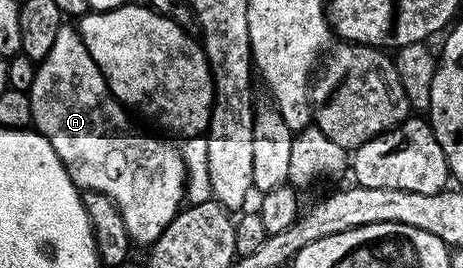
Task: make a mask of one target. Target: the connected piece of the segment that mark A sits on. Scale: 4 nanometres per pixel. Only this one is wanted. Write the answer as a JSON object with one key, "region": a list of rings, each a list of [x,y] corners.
{"region":[[[63,25],[60,33],[56,33],[56,42],[52,45],[48,57],[44,57],[41,63],[37,64],[35,80],[28,92],[31,103],[31,117],[33,130],[39,131],[42,136],[52,145],[52,149],[56,149],[56,157],[60,157],[60,161],[64,165],[64,169],[68,169],[68,177],[72,177],[72,181],[83,192],[95,191],[96,193],[104,193],[116,205],[116,209],[120,209],[120,217],[124,217],[124,225],[128,228],[128,237],[131,244],[151,245],[157,241],[162,233],[166,230],[169,223],[177,217],[179,211],[182,210],[187,202],[186,197],[186,166],[182,160],[182,152],[177,146],[173,147],[170,143],[165,143],[162,139],[157,139],[154,135],[145,135],[140,128],[134,127],[134,123],[129,119],[127,108],[123,107],[113,95],[106,85],[106,79],[100,73],[100,69],[96,65],[96,61],[92,61],[92,53],[88,53],[88,49],[84,49],[84,41],[78,36],[77,30],[73,26]]]}

